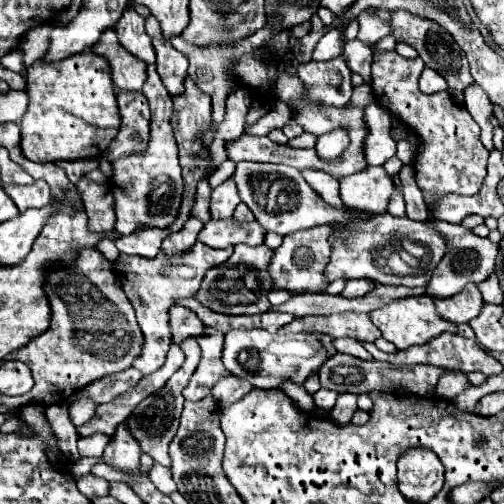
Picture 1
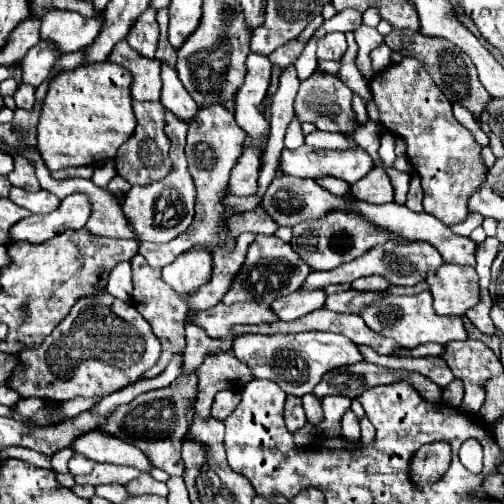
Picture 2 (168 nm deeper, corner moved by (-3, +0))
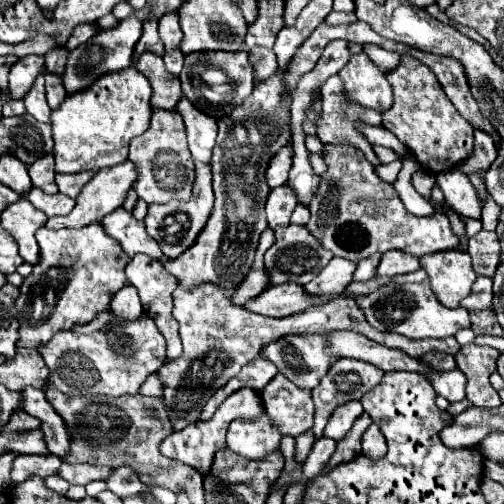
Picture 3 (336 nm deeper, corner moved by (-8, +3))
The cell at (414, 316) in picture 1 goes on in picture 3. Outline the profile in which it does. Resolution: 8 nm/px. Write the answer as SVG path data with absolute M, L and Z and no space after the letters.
M388 283L382 285L376 293L370 293L368 297L358 297L358 305L364 311L368 323L378 331L394 331L408 339L446 339L456 335L460 329L470 327L468 311L464 307L448 309L436 301L436 295L430 289L430 283Z

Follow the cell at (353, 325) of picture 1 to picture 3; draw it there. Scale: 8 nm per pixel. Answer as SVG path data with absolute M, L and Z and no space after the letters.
M200 283L196 289L184 289L182 285L178 285L174 291L174 317L180 323L180 337L182 337L184 353L176 361L162 365L158 371L160 379L164 381L166 405L170 411L176 411L179 415L177 418L172 415L172 420L176 419L173 424L174 432L182 430L195 421L196 414L202 411L202 407L212 397L212 393L216 389L220 389L230 377L234 377L246 363L256 359L256 355L260 353L264 343L276 341L278 337L284 337L284 335L350 329L350 331L366 335L368 339L372 339L380 345L400 349L410 357L420 357L428 351L444 351L444 353L456 355L460 349L460 345L456 343L454 337L448 337L444 341L428 341L428 339L412 341L408 337L400 337L398 333L376 331L376 329L372 329L372 325L368 325L362 309L350 297L336 297L324 305L308 307L306 311L296 313L292 317L274 319L274 317L248 313L244 307L232 305L228 301L230 293L232 293L230 289L224 289L216 283Z

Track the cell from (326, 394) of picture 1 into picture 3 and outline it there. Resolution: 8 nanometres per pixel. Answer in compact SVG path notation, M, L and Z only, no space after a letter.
M348 401L344 405L338 405L332 415L328 417L328 425L324 429L324 437L330 437L334 441L340 441L348 429L352 427L352 421L362 413L362 403L360 401Z

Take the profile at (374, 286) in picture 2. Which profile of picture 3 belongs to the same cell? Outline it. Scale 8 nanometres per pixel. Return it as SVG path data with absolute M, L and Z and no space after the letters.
M384 253L378 267L376 275L378 277L394 277L394 275L404 275L420 269L420 259L418 257L408 257L406 253Z

